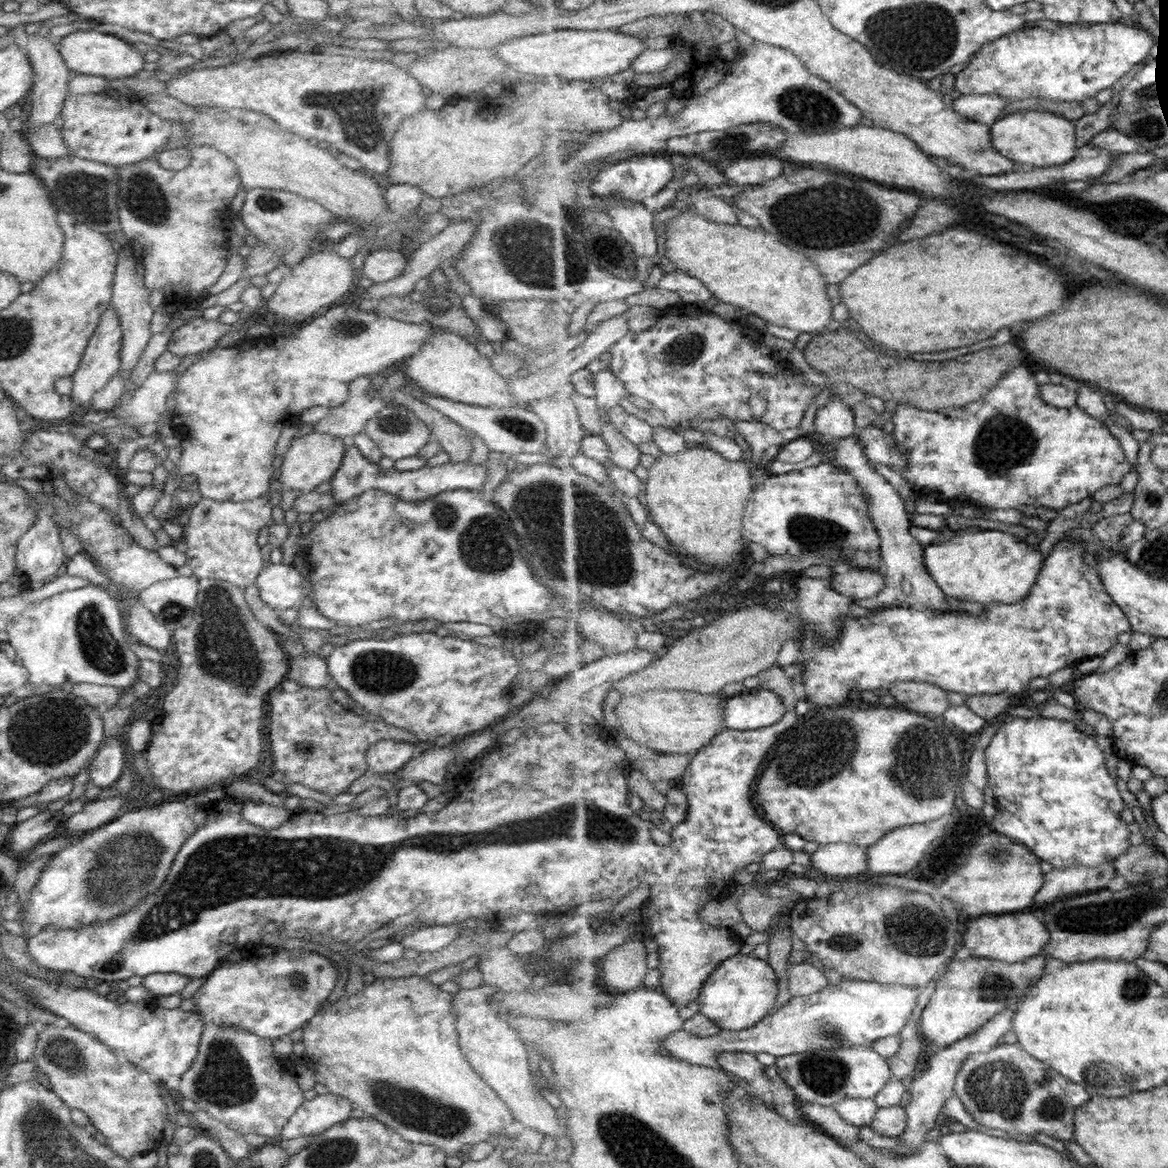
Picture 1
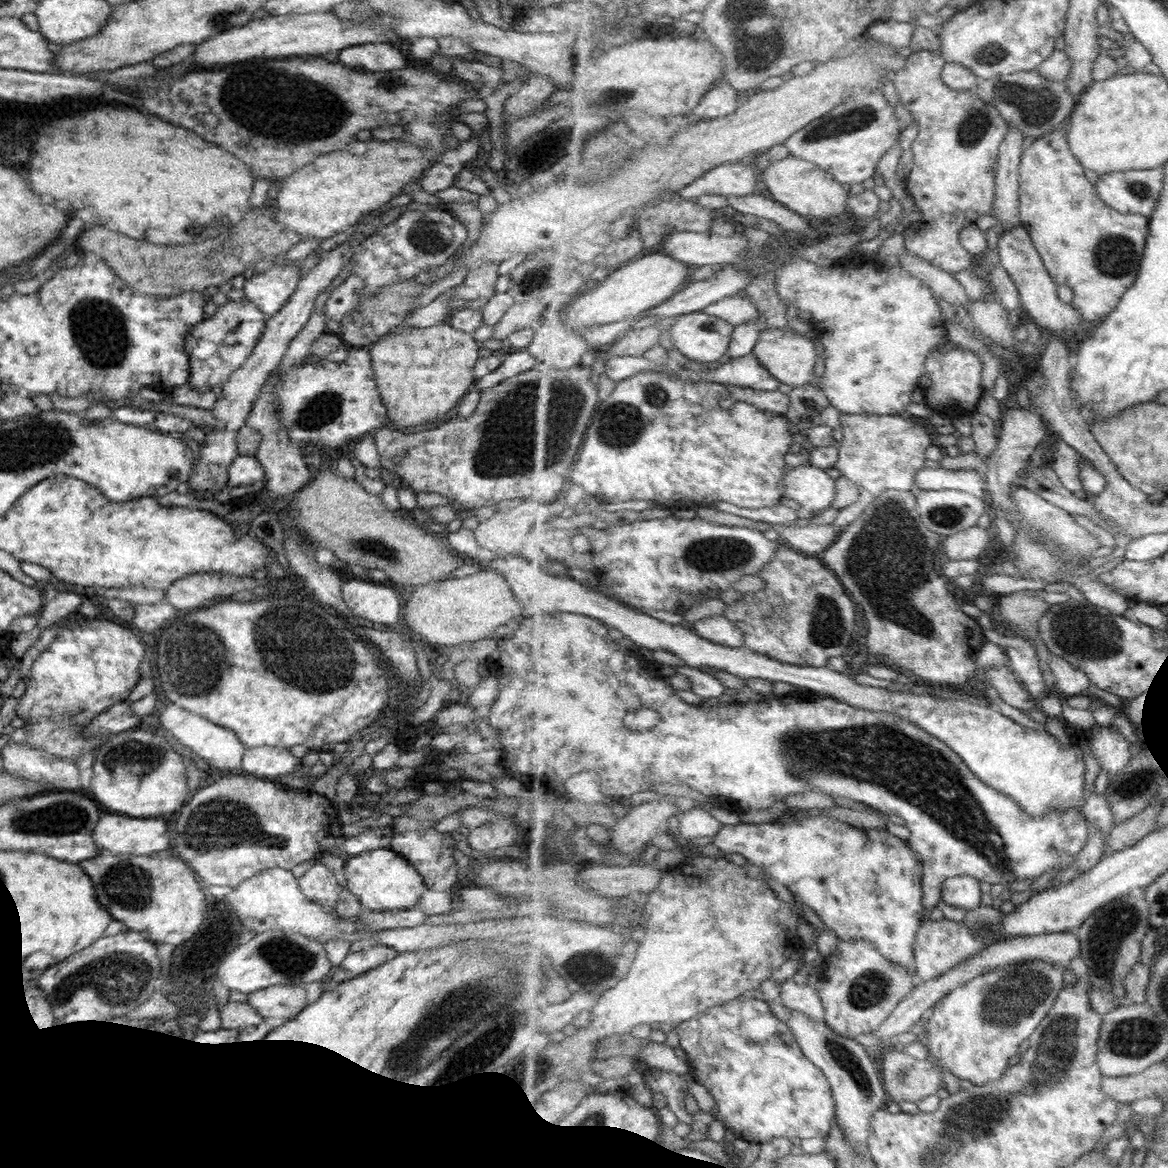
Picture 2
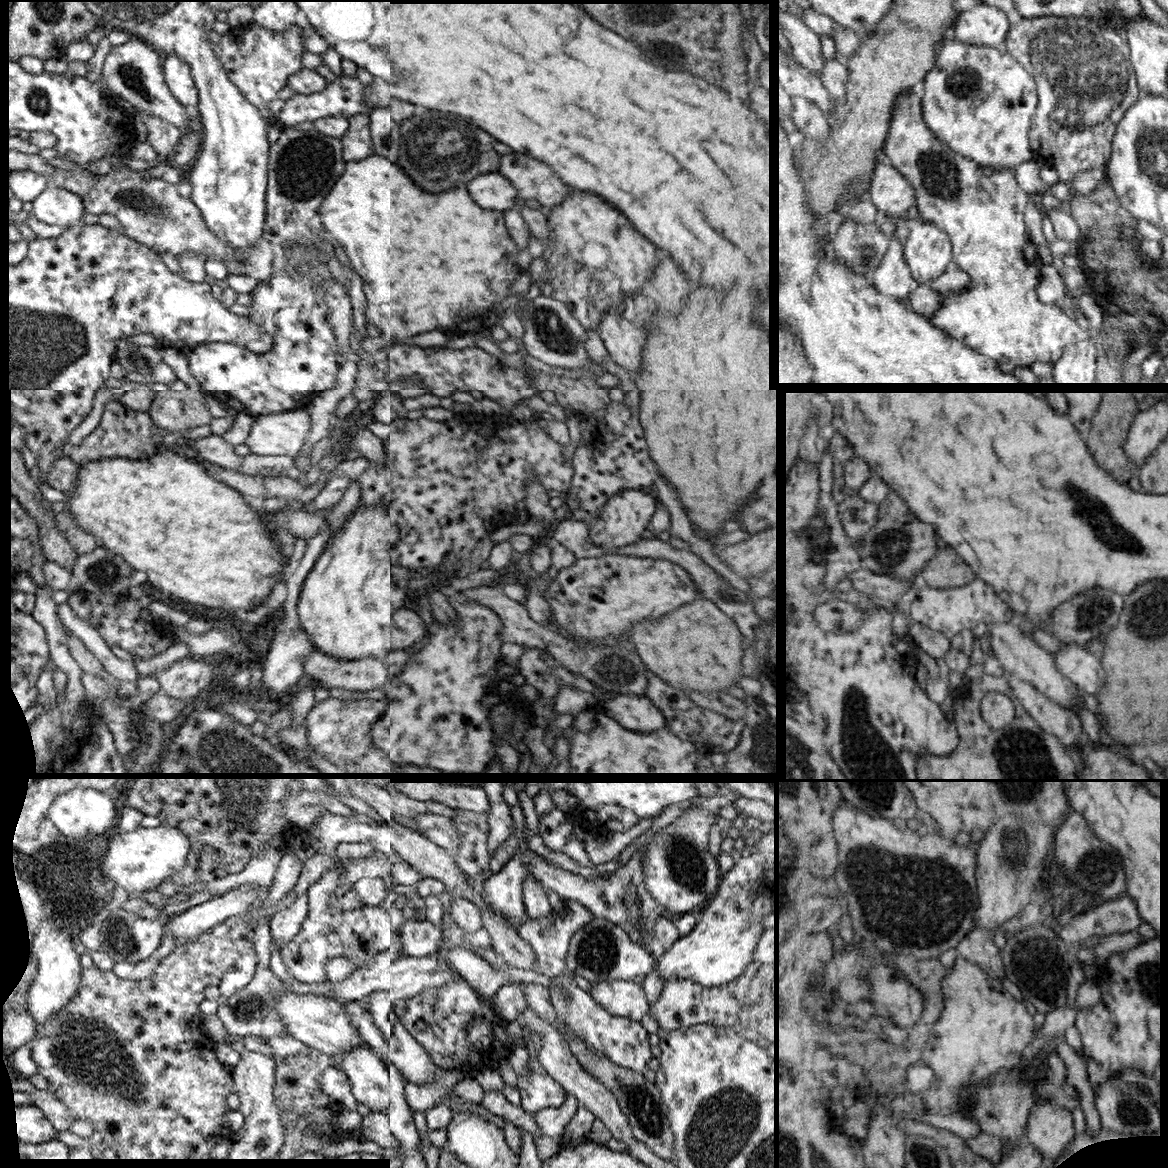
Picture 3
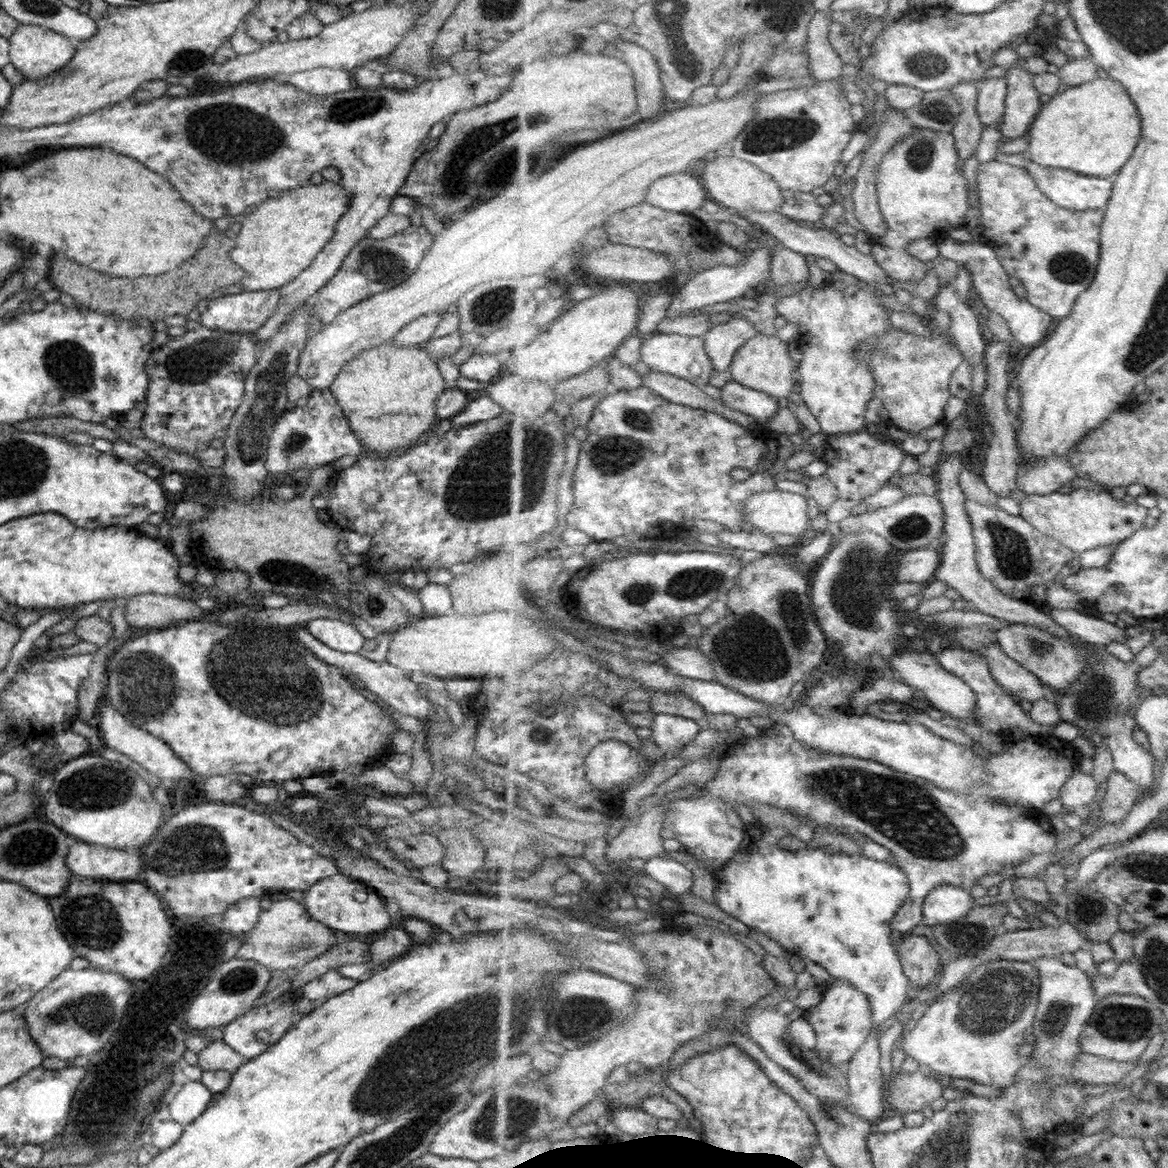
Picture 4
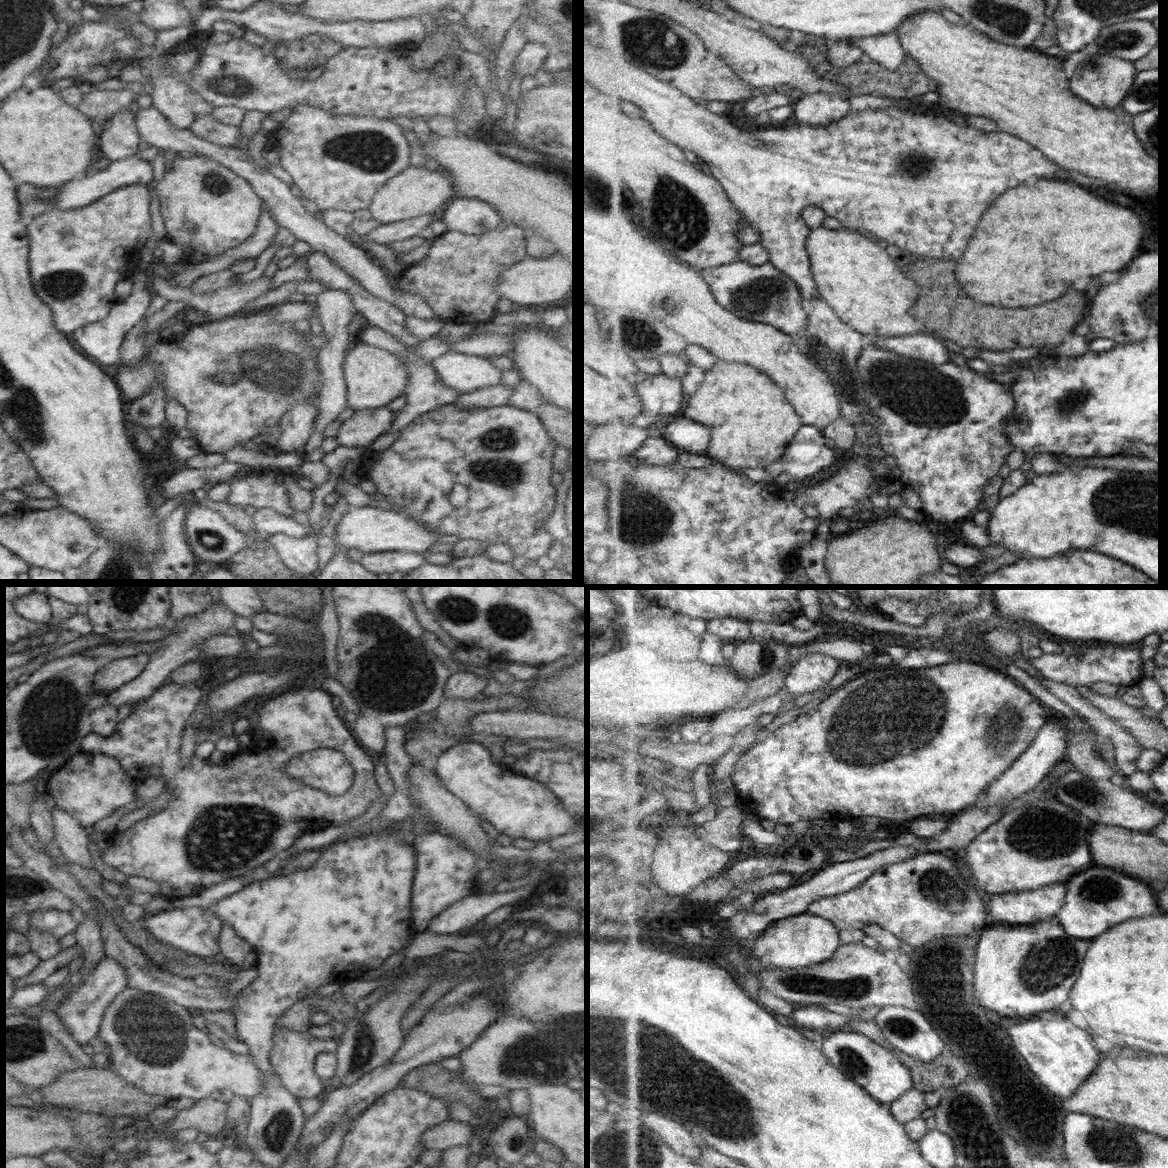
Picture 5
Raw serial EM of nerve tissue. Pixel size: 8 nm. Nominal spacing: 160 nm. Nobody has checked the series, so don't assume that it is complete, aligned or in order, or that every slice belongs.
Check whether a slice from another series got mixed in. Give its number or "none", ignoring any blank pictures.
3

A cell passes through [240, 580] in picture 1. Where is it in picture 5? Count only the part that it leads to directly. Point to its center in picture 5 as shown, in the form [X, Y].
[260, 488]

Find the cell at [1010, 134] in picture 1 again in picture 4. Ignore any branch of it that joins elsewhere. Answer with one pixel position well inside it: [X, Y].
[35, 52]

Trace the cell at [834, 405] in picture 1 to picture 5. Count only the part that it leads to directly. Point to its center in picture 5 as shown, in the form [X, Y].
[924, 347]

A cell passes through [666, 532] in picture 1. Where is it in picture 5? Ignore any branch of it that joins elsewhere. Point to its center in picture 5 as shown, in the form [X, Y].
[752, 421]

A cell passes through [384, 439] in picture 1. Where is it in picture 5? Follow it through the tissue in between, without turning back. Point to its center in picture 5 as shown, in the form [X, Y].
[461, 373]

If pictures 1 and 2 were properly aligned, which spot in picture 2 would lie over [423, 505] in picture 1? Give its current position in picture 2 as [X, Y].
[675, 399]

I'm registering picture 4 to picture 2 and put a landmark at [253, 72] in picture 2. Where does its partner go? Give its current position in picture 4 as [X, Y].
[218, 109]

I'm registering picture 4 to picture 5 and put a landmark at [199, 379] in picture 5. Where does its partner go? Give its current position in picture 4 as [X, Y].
[933, 363]

